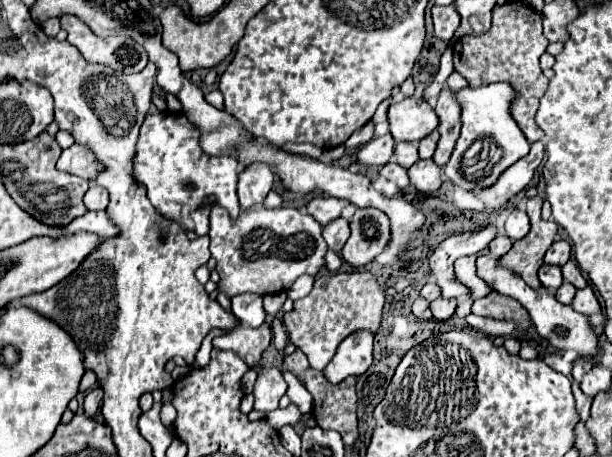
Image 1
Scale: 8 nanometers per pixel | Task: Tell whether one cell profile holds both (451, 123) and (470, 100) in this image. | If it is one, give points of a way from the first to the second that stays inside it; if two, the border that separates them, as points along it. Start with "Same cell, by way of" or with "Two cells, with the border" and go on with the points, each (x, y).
Two cells, with the border (443, 168), (453, 154), (462, 127), (461, 106), (454, 96), (454, 92)

